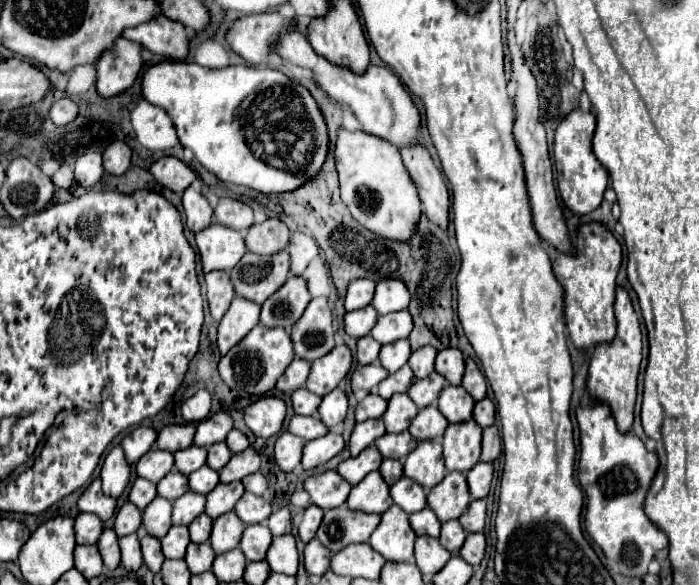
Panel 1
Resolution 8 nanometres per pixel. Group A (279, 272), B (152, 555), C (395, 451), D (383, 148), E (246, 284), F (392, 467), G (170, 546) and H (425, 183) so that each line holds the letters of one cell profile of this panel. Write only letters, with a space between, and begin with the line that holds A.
A E
B
C
D
F
G
H

